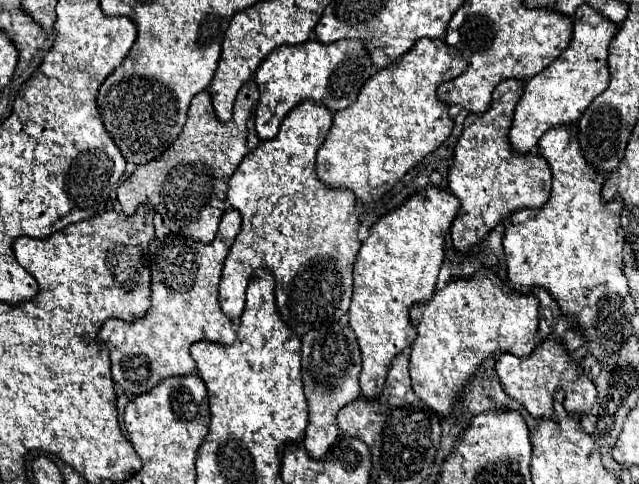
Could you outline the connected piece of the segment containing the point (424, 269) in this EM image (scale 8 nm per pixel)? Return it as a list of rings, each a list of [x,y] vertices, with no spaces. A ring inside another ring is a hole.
[[[426,187],[410,195],[400,207],[392,209],[384,217],[380,217],[372,227],[368,239],[362,243],[360,253],[354,265],[354,295],[350,303],[350,327],[356,333],[360,351],[362,351],[362,373],[360,373],[360,389],[366,399],[374,399],[382,393],[388,367],[394,355],[410,349],[416,339],[416,329],[410,321],[410,307],[418,301],[426,301],[434,295],[438,269],[444,261],[444,239],[450,231],[450,225],[460,209],[460,201],[452,197],[452,193],[440,187]]]

